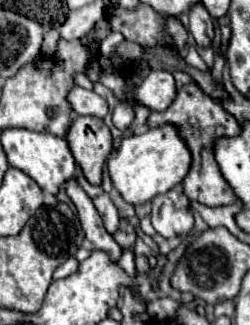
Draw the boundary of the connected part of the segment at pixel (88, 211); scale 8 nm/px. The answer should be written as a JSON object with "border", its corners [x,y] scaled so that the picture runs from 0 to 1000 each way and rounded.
{"border":[[[300,548],[268,554],[252,566],[252,578],[268,585],[284,622],[300,628],[308,640],[308,671],[324,683],[324,702],[348,726],[348,738],[388,763],[388,769],[428,769],[444,800],[468,806],[476,788],[484,788],[484,757],[420,714],[412,702],[412,683],[404,683],[404,665],[372,628],[372,615],[340,597],[340,585],[316,572],[316,560]]]}

